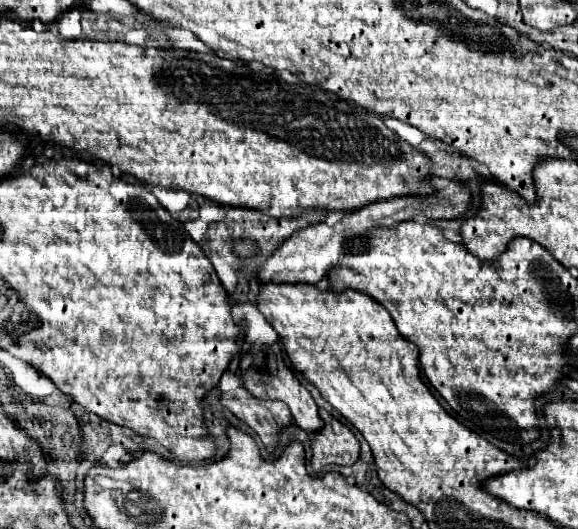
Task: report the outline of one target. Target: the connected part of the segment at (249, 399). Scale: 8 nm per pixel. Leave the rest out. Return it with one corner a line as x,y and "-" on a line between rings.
243,387
221,393
221,405
227,407
241,421
251,425
271,453
275,449
275,435
283,425
291,423
291,411
281,401
263,401
247,393

